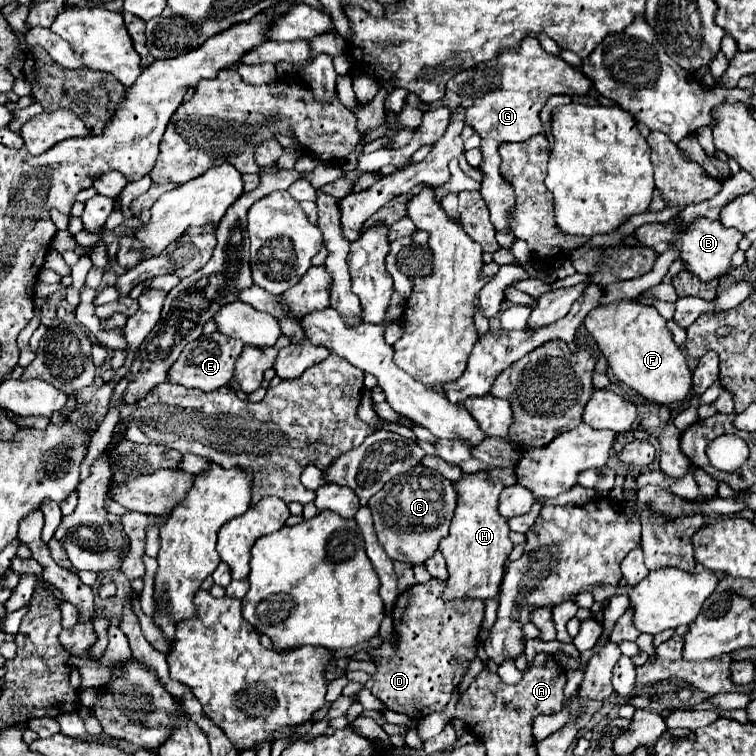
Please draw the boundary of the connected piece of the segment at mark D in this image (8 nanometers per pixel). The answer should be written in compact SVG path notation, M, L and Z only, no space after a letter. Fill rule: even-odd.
M429 580L427 584L415 584L399 594L397 604L393 608L393 626L399 634L397 642L397 654L393 658L379 658L377 660L377 674L375 684L371 688L373 696L379 698L383 704L387 704L395 712L409 714L411 718L421 718L431 712L441 712L445 704L451 700L453 690L465 676L469 662L477 656L477 634L483 620L483 602L463 604L463 608L447 608L447 602L443 600L443 588L445 584L439 584L439 580Z

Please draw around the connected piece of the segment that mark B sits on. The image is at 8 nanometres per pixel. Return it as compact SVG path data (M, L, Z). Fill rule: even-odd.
M697 220L673 244L681 250L679 258L687 262L689 272L699 276L703 282L711 282L715 278L721 278L727 274L727 270L731 266L731 258L739 250L737 244L741 238L743 238L743 234L737 232L735 228L725 228L719 222L711 222L711 220Z

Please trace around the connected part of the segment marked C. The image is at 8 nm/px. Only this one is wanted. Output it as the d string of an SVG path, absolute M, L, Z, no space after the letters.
M419 464L407 474L401 474L401 480L395 478L387 482L375 496L371 496L369 508L373 512L377 540L389 558L419 566L435 556L439 542L447 536L457 508L457 492L453 482L443 474Z

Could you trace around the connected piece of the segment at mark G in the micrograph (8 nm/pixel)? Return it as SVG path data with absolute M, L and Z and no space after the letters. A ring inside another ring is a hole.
M527 36L519 50L501 52L497 58L463 70L447 82L447 92L441 104L449 106L451 112L457 106L467 106L467 124L471 124L481 136L483 162L479 168L485 172L485 180L481 183L480 192L489 206L490 220L497 230L511 232L509 216L515 208L513 184L501 176L501 158L497 156L499 144L521 142L541 134L543 122L539 112L551 96L587 96L591 88L591 80L579 68L567 64L561 56L545 52L535 36Z

